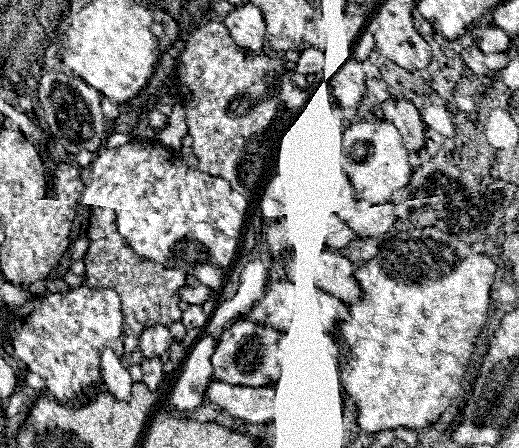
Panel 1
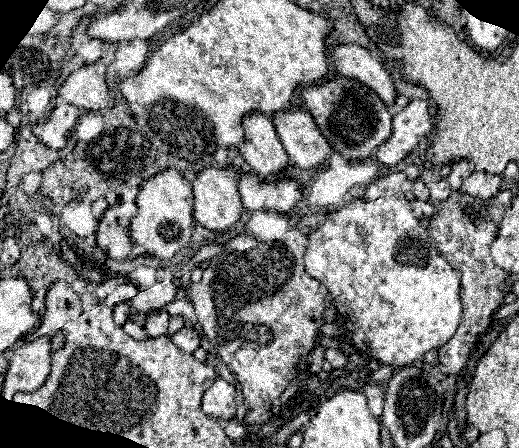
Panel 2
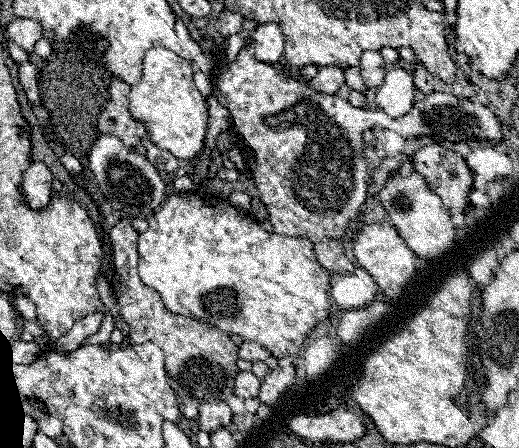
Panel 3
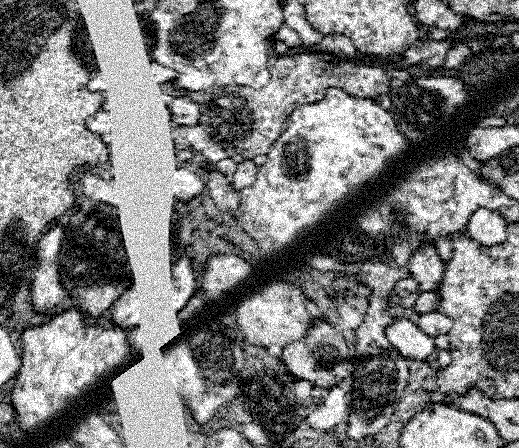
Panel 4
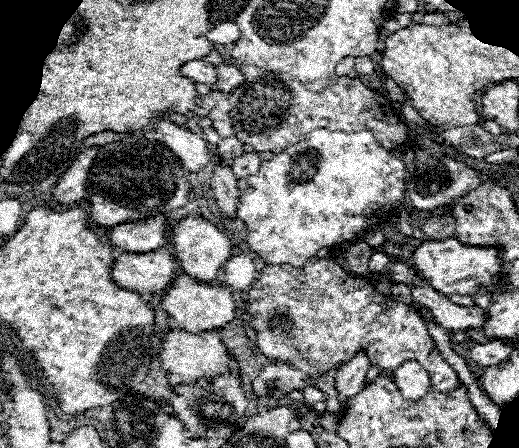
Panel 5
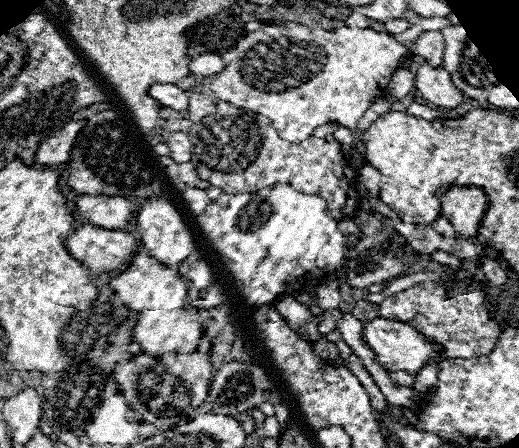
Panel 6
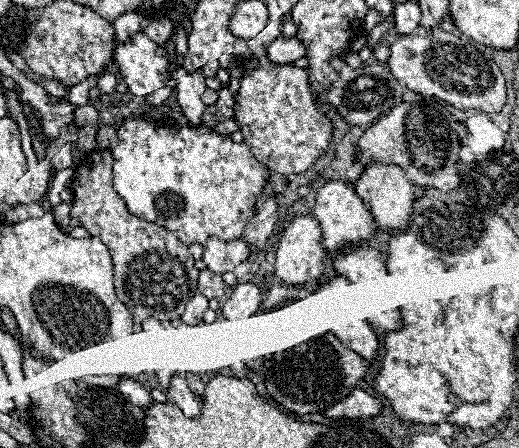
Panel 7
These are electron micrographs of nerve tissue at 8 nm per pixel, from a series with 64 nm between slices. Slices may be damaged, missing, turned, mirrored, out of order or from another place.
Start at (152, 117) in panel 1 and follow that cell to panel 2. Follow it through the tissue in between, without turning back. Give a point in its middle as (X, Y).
(337, 359)

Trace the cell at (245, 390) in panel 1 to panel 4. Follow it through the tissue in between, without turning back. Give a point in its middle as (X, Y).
(45, 290)

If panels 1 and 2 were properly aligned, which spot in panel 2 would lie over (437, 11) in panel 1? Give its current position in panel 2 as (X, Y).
(17, 316)

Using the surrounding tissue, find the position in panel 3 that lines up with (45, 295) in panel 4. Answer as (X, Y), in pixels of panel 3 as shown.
(358, 425)

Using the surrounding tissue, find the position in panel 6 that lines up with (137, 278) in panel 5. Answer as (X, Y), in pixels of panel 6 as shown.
(95, 252)

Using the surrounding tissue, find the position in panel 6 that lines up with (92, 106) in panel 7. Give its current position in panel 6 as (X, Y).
(364, 287)

